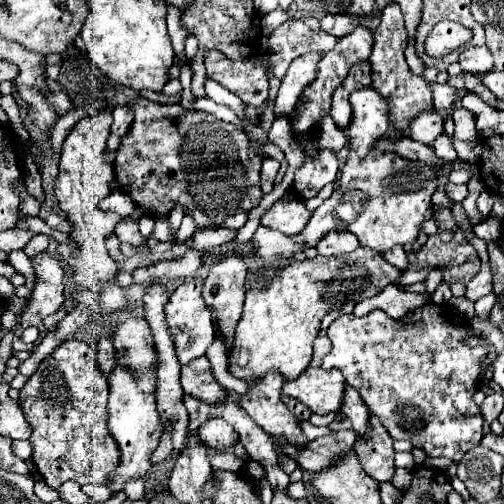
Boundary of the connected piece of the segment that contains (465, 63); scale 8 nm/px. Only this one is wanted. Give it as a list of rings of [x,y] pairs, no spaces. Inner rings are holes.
[[[485,44],[483,46],[471,46],[463,54],[459,54],[459,64],[461,64],[463,72],[473,72],[473,74],[487,72],[493,68],[491,52]]]

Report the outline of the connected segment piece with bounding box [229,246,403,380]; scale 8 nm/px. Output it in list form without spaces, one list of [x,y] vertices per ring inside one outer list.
[[[361,246],[351,254],[339,254],[331,258],[315,256],[313,260],[291,262],[287,266],[275,268],[275,274],[269,278],[267,286],[251,288],[245,294],[245,306],[235,330],[235,346],[229,362],[231,374],[241,380],[257,380],[267,370],[277,370],[289,380],[297,378],[311,362],[313,340],[319,334],[321,318],[331,310],[339,310],[347,302],[361,302],[365,298],[377,296],[389,282],[395,282],[401,274],[403,272],[391,268],[391,264],[387,264],[379,252],[371,252],[371,248],[361,248]]]

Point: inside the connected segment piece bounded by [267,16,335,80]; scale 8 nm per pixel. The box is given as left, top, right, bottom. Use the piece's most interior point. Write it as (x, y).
(294, 37)

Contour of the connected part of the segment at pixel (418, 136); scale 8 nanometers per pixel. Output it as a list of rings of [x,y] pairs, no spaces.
[[[427,112],[411,122],[411,138],[421,144],[431,144],[443,132],[443,116]]]

